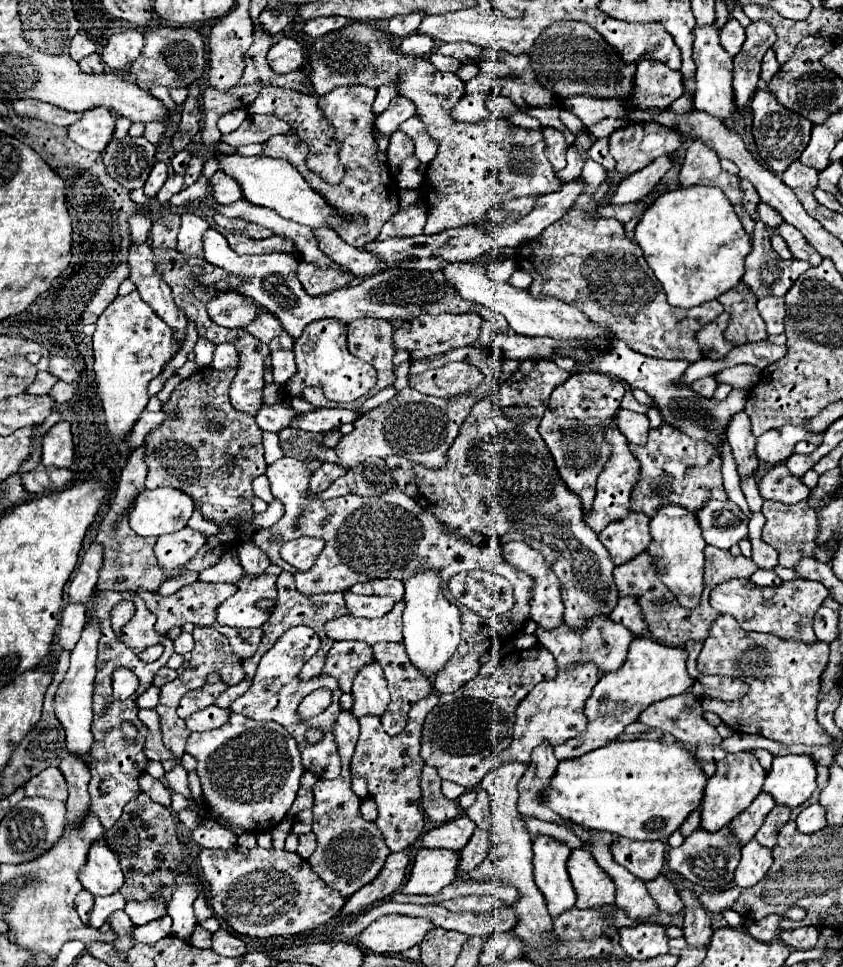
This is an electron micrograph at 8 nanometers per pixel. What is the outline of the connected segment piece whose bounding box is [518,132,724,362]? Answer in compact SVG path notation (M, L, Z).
M580 132L572 144L584 158L582 178L588 180L588 192L576 200L576 208L568 212L568 216L548 226L536 240L526 242L518 252L520 268L532 276L530 294L534 298L550 296L580 308L592 322L604 324L616 338L624 340L632 350L644 356L698 362L702 352L694 338L696 330L716 320L724 308L718 300L700 304L692 310L672 308L666 302L656 276L652 276L642 248L626 236L622 222L612 218L588 218L598 208L592 204L592 194L606 178L604 168L588 156L594 142L596 138L592 134Z

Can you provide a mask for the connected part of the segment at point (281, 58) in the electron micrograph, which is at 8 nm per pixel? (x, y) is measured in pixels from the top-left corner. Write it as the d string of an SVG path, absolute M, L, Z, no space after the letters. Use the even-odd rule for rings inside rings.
M282 38L268 50L268 64L276 74L292 72L304 62L304 50L292 38Z

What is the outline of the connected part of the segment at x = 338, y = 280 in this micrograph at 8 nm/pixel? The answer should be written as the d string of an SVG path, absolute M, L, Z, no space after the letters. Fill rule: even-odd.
M300 262L296 268L298 280L302 282L304 290L310 296L322 296L322 294L330 294L338 288L344 288L348 284L352 284L356 280L356 276L352 272L342 272L338 266L316 266L316 264L308 264L308 262Z

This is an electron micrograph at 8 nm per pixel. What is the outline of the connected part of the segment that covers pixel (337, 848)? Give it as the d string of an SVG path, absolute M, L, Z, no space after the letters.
M340 712L338 720L334 724L334 736L336 736L336 744L338 744L338 754L342 758L342 772L334 780L318 780L312 788L314 790L312 832L316 834L318 848L308 858L308 862L310 862L312 870L330 888L338 890L344 898L352 896L356 890L360 890L362 886L372 882L380 874L380 870L390 854L380 828L374 822L366 822L362 818L360 798L352 790L352 778L348 772L348 764L350 764L350 758L354 754L354 748L356 748L358 736L360 736L358 732L360 732L358 720L352 716L352 712Z

